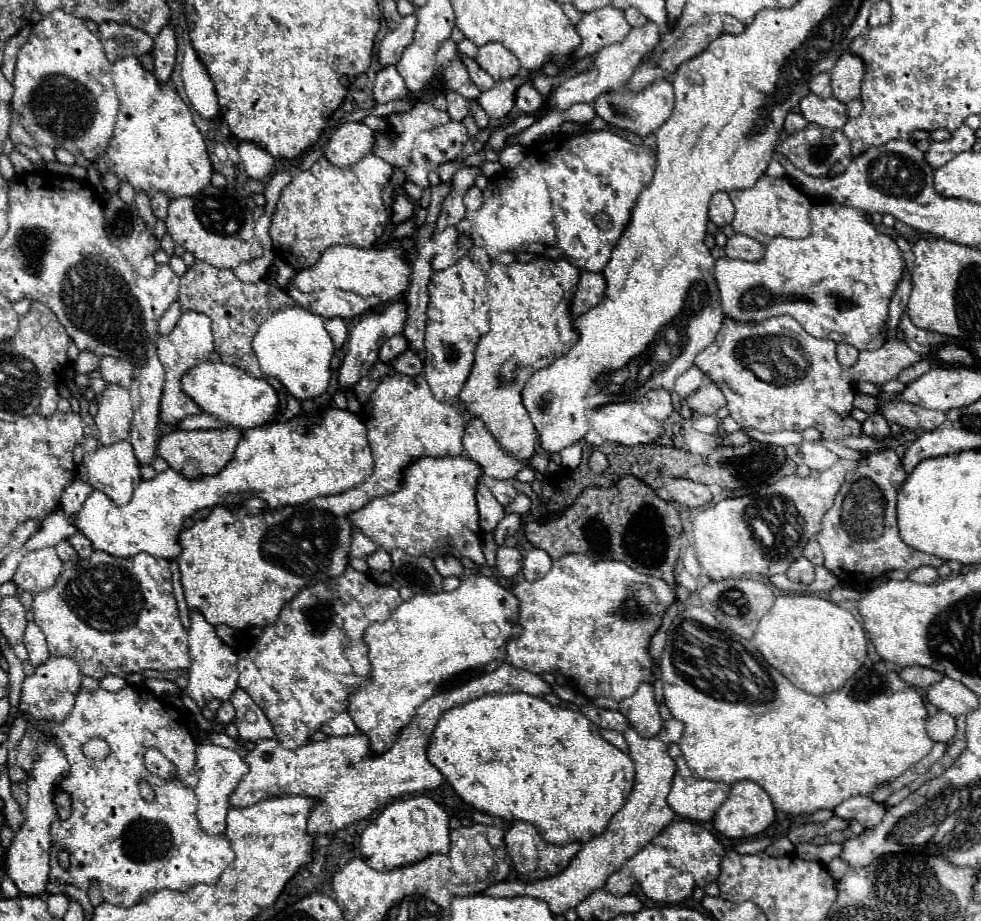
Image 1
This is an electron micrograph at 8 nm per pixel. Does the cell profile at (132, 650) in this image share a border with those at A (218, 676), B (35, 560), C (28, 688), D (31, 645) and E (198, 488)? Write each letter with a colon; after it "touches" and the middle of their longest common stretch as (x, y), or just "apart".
A: touches (188, 650)
B: touches (53, 584)
C: touches (71, 659)
D: touches (43, 634)
E: touches (132, 555)

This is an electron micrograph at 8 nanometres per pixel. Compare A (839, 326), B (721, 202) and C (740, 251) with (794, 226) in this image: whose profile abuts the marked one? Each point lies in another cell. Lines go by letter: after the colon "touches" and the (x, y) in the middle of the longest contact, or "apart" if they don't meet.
A: touches (796, 238)
B: touches (733, 207)
C: touches (752, 238)

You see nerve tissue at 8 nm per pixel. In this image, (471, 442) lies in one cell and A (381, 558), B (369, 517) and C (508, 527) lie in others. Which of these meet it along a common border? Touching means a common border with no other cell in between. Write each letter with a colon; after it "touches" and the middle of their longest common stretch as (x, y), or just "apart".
A: apart
B: touches (473, 460)
C: apart

